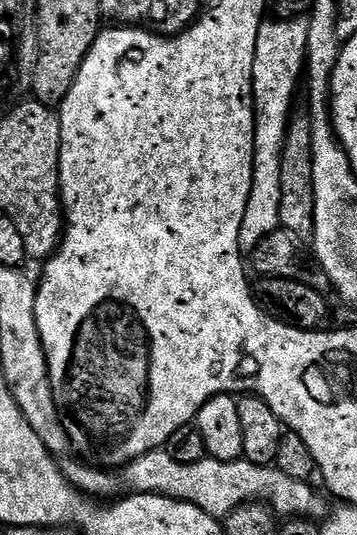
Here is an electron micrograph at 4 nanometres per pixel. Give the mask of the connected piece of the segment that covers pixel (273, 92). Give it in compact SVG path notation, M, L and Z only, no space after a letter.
M277 20L261 24L254 54L252 71L252 103L256 113L254 146L252 147L252 189L242 218L240 246L245 253L252 253L262 242L263 236L280 228L278 206L282 202L282 150L288 122L293 115L292 99L296 87L301 87L302 73L306 68L306 34L308 21Z

